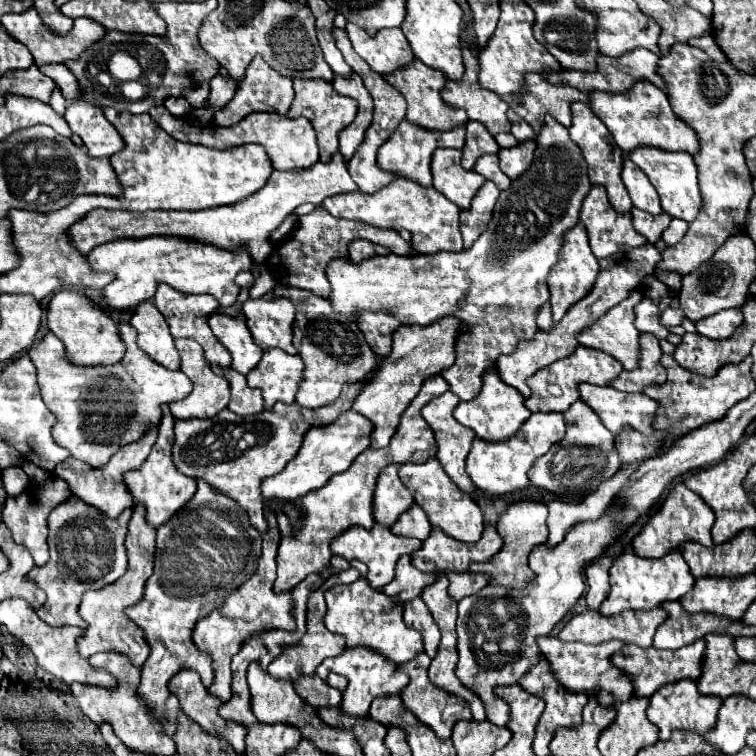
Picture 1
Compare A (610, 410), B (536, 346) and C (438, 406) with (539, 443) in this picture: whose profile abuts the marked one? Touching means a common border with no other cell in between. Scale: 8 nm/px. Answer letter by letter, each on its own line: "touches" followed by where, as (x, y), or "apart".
A: apart
B: apart
C: touches (465, 466)

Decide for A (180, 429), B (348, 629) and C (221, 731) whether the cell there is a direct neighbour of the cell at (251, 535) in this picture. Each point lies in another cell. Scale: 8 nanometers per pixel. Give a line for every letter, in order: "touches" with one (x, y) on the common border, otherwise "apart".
A: touches (233, 500)
B: apart
C: touches (175, 694)

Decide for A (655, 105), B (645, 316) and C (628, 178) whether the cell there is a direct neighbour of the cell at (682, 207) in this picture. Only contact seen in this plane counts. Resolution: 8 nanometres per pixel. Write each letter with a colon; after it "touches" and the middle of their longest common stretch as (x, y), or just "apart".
A: touches (662, 151)
B: apart
C: touches (649, 181)

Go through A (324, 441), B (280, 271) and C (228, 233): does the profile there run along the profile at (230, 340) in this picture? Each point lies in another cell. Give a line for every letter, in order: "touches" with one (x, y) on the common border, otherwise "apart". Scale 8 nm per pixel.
A: apart
B: apart
C: apart

